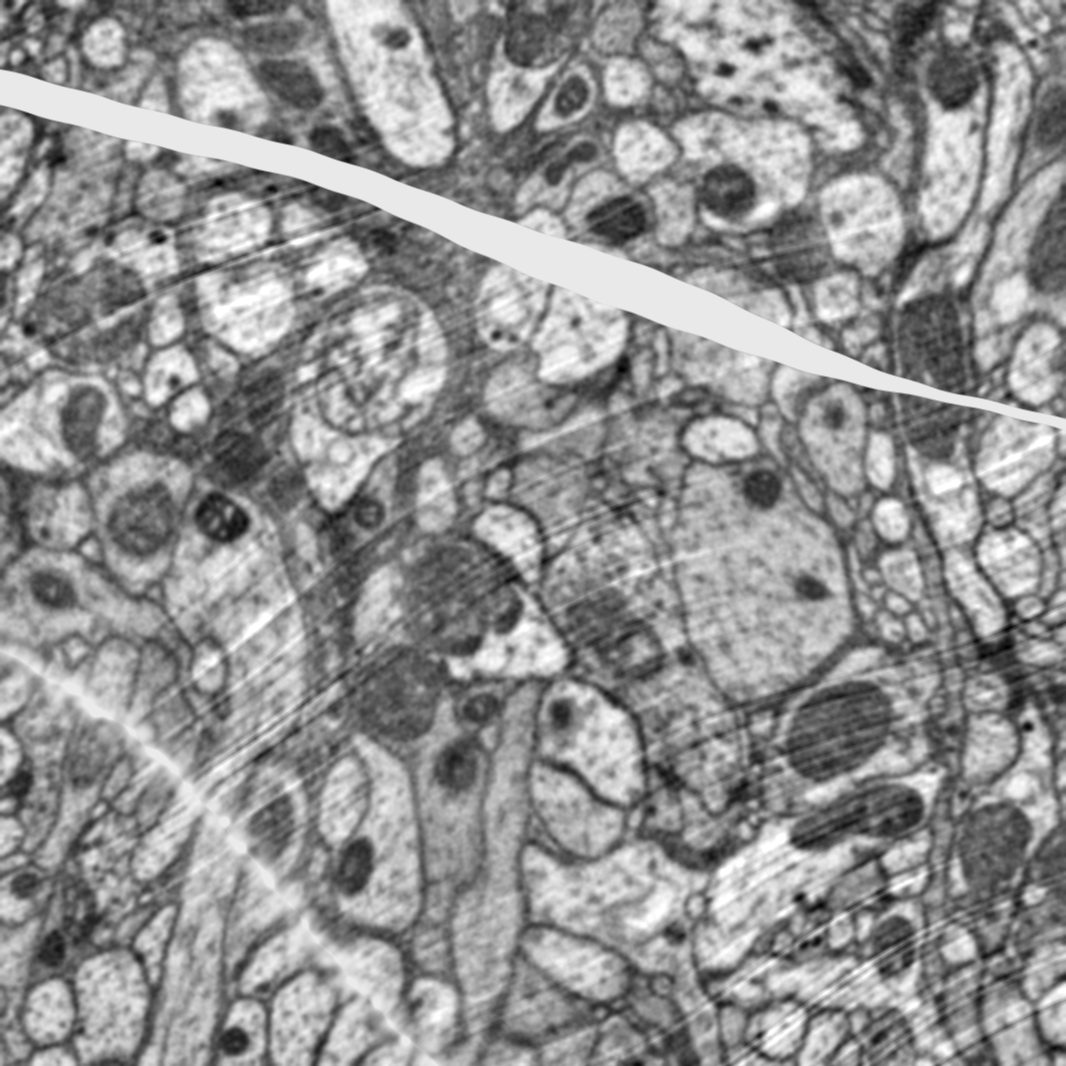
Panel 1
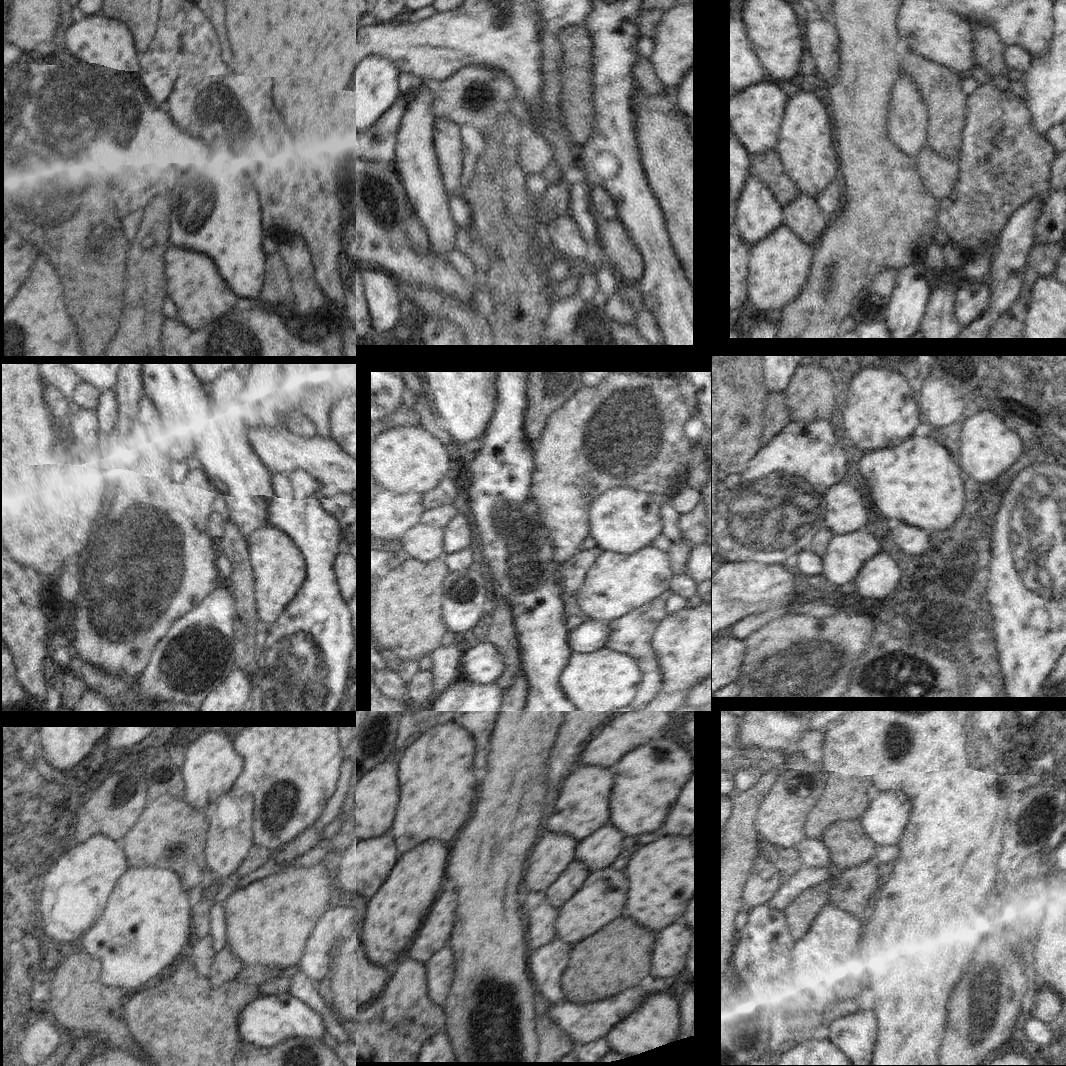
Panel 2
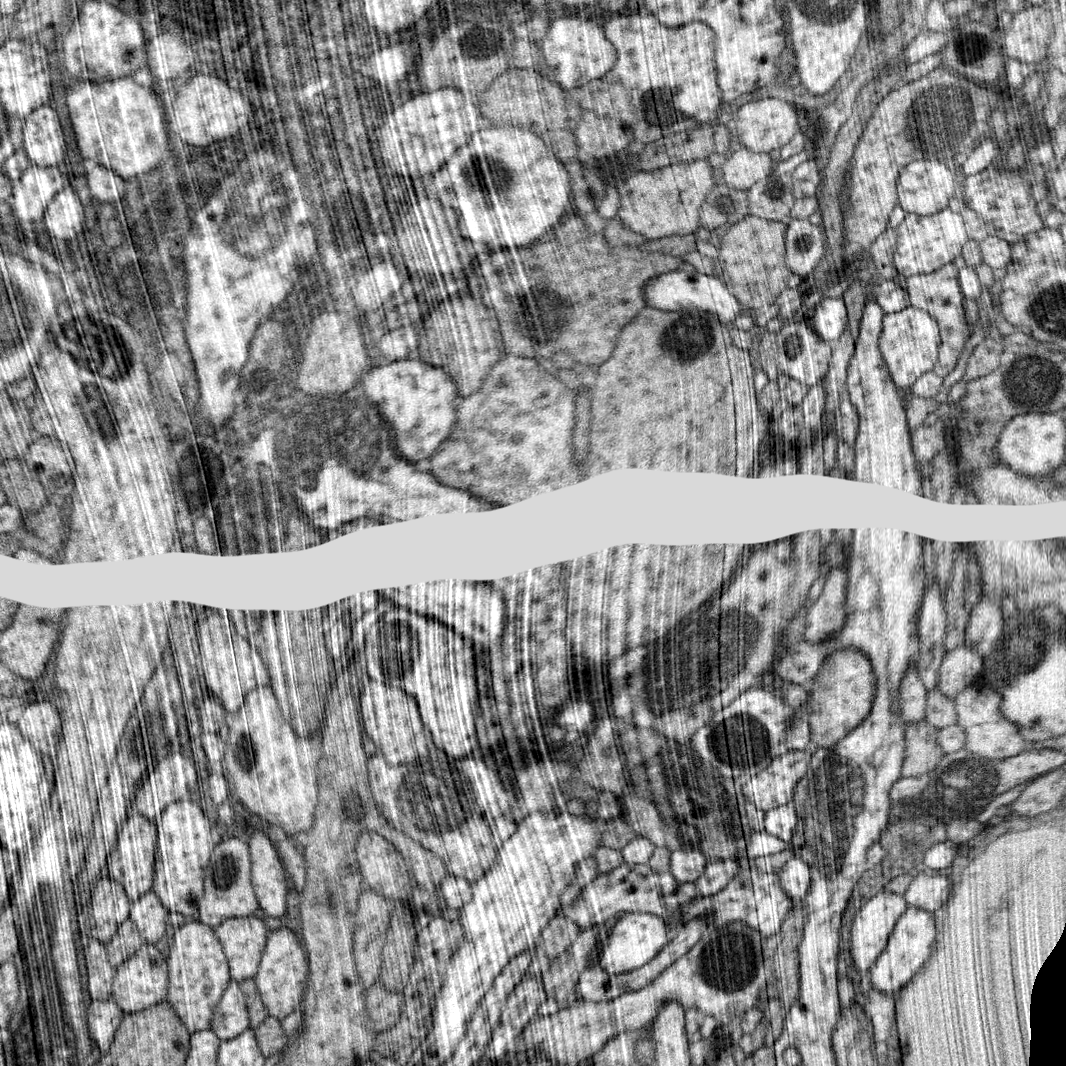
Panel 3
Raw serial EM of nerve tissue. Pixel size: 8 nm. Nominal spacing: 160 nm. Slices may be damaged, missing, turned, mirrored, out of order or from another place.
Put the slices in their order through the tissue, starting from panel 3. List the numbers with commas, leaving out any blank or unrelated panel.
3, 2, 1

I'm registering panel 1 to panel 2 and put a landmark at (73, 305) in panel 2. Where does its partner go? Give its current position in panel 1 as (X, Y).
(426, 824)

